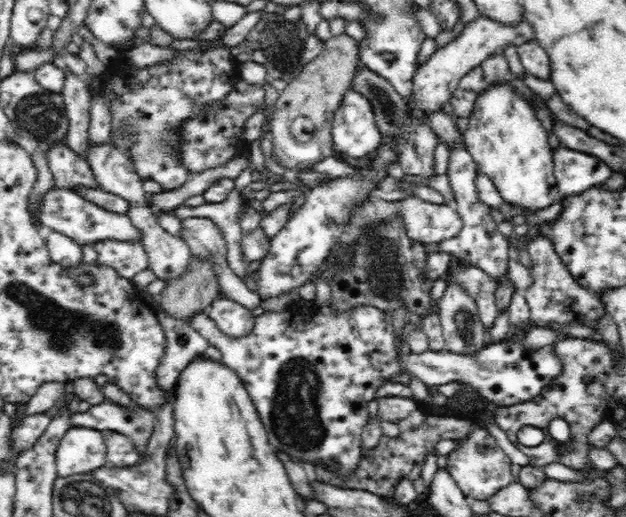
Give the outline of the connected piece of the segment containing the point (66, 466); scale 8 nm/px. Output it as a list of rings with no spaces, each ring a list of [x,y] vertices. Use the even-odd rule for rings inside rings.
[[[72,426],[56,451],[57,476],[90,473],[107,462],[104,434],[91,427]]]

